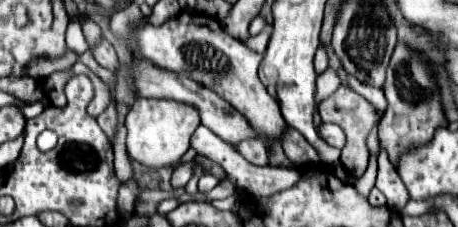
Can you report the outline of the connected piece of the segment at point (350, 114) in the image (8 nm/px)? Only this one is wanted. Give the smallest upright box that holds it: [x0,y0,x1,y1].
[319,85,381,177]

